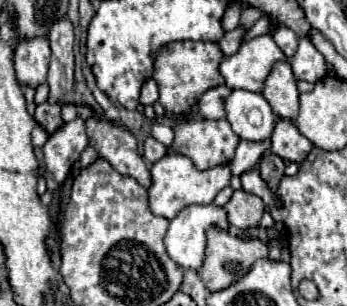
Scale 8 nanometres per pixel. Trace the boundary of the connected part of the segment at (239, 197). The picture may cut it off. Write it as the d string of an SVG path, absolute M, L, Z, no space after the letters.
M234 191L230 201L226 203L226 215L228 223L238 229L250 229L256 227L264 213L264 203L260 197L246 193L246 191Z

